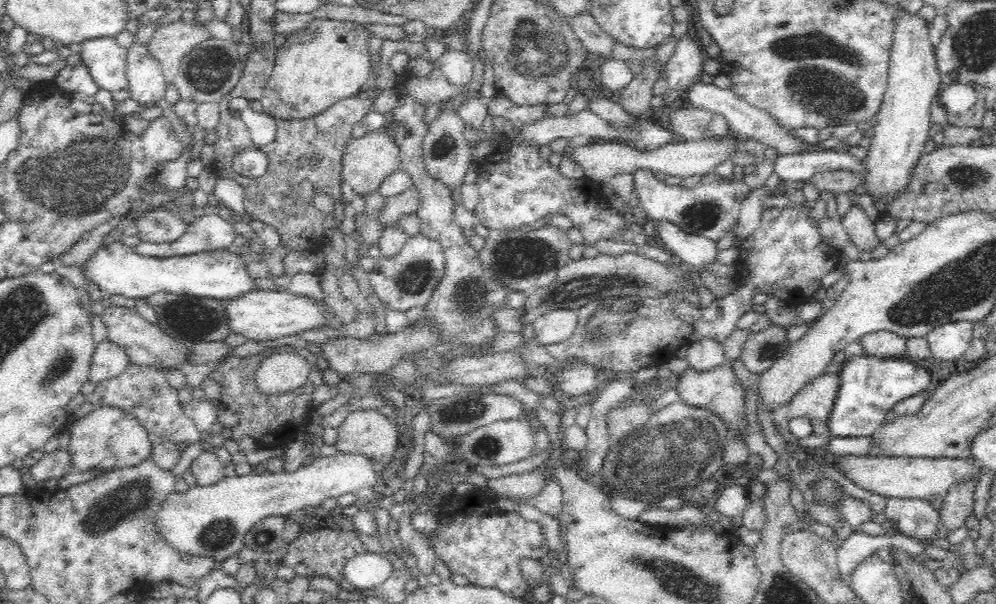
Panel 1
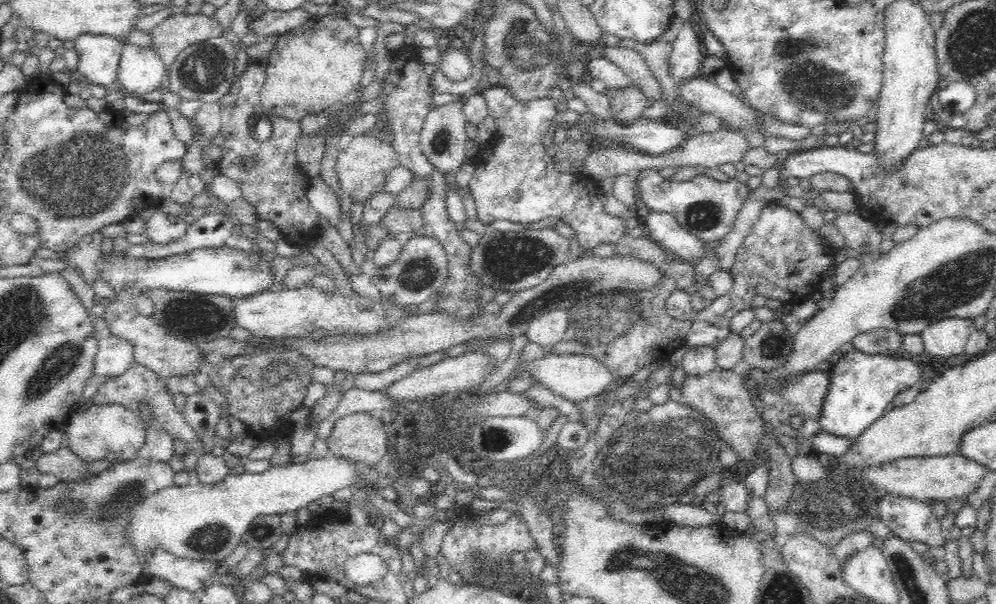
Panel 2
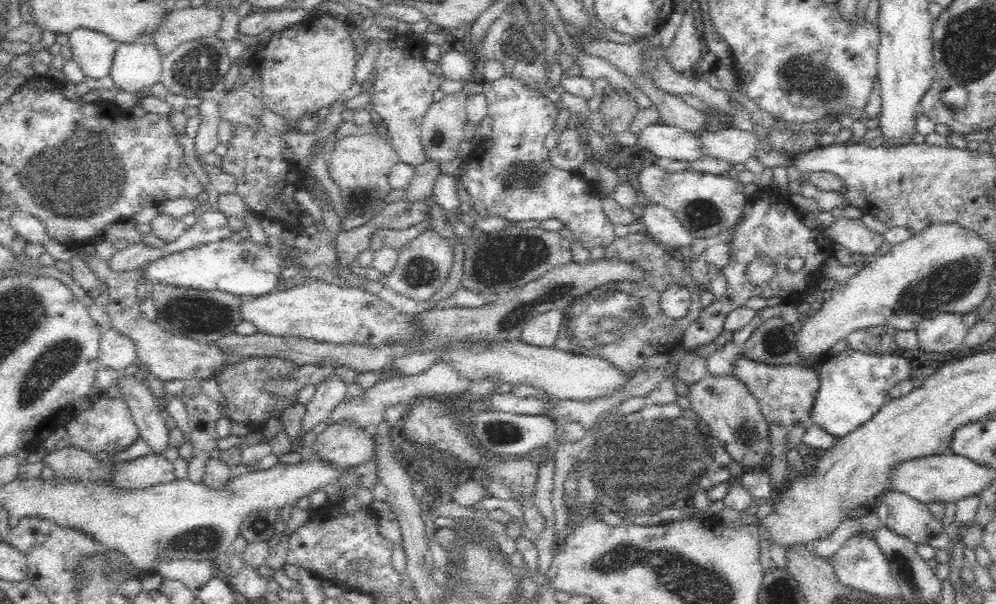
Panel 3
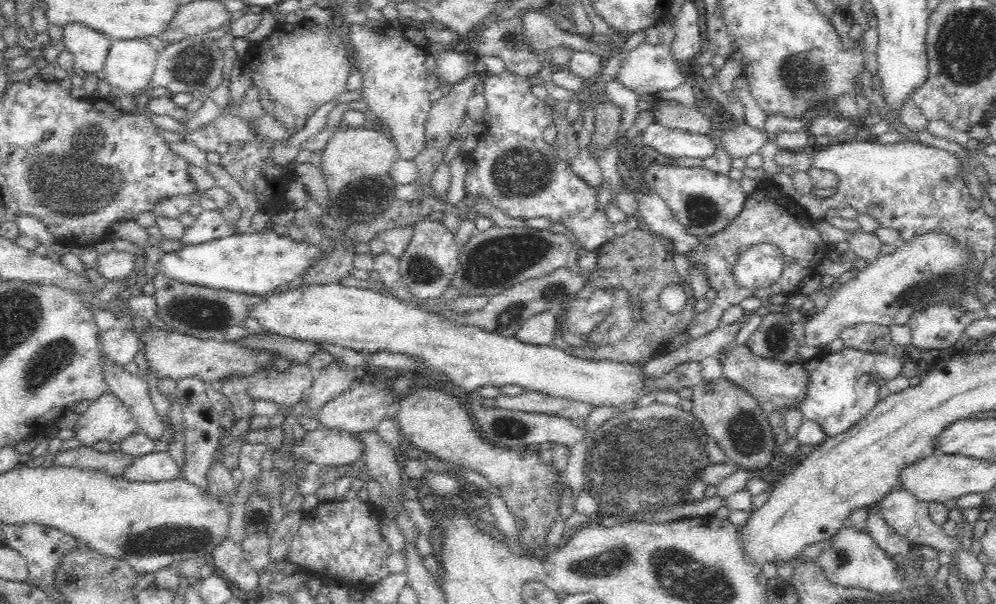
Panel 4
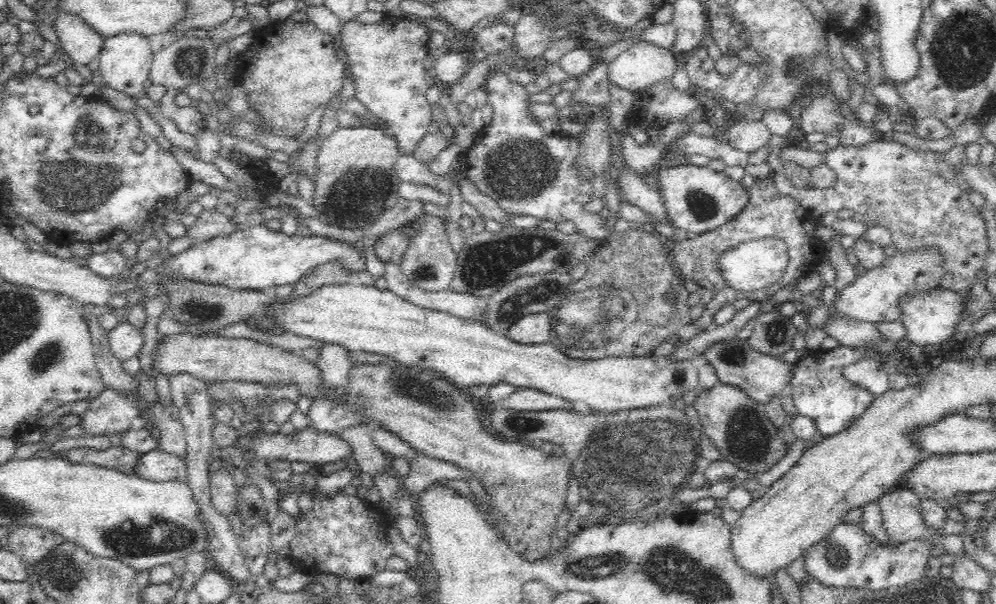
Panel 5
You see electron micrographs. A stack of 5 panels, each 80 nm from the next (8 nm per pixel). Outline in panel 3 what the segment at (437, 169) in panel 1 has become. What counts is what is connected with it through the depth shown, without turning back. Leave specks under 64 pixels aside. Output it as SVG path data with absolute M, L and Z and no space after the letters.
M466 88L446 95L440 102L433 102L427 110L421 124L420 141L428 156L432 156L439 165L448 163L458 156L460 143L464 137L464 128L467 123L466 102L468 101Z

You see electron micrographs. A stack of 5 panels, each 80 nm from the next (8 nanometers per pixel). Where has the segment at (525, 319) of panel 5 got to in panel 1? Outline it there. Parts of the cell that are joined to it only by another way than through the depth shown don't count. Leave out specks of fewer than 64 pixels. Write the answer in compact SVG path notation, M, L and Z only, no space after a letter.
M550 310L532 323L534 337L531 341L540 346L562 342L575 331L576 323L578 323L578 316L575 315L575 310Z

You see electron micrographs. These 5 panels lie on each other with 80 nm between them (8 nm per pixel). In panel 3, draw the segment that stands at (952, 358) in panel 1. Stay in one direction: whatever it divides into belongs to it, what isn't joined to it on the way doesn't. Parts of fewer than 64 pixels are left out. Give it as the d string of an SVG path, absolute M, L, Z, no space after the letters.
M978 309L965 313L936 312L916 322L915 333L922 351L958 354L964 347L967 330L980 320Z

